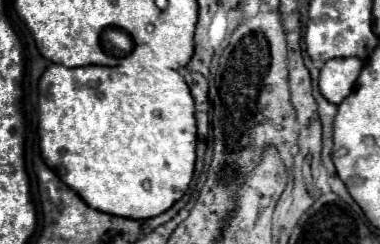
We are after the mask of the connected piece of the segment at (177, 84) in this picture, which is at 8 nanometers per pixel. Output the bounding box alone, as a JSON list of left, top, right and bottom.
[39,65,197,221]

